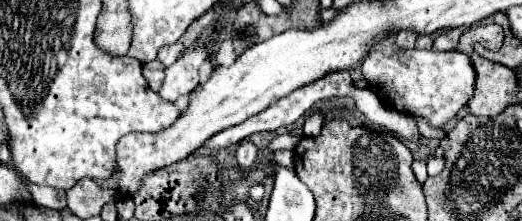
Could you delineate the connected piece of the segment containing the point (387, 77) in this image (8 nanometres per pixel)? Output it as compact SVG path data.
M387 36L379 48L373 48L361 68L369 84L377 84L383 92L381 98L385 106L427 118L435 128L455 118L455 114L467 108L473 94L475 70L467 54L461 52L435 52L435 50L403 50L395 48L395 36Z

